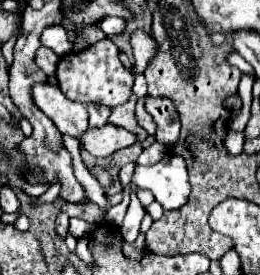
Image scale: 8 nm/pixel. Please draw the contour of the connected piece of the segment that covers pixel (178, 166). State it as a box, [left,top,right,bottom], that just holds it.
[133,154,191,210]

